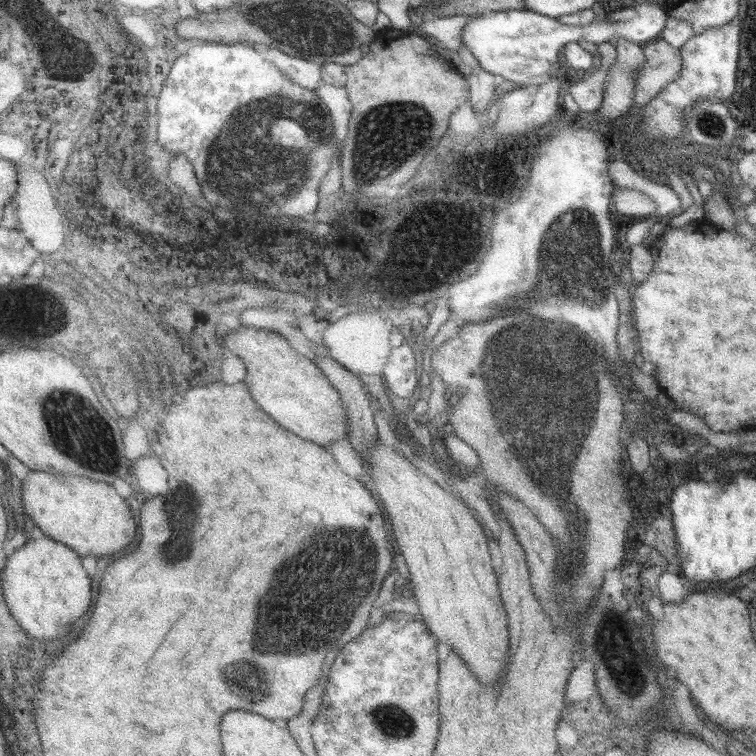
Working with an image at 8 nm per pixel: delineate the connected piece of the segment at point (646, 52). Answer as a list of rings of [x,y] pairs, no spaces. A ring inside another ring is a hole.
[[[661,38],[641,45],[643,63],[635,70],[633,82],[633,98],[631,106],[643,107],[651,97],[675,80],[681,70],[681,53],[678,48],[667,44]]]

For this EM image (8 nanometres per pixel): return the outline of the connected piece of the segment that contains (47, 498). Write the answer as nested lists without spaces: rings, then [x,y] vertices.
[[[30,469],[23,484],[27,514],[47,537],[68,544],[79,555],[107,556],[125,550],[137,536],[137,520],[115,486],[77,475],[57,475]]]

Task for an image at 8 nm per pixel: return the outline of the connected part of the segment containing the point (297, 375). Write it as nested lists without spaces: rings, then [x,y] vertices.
[[[243,327],[225,336],[225,346],[245,360],[249,374],[244,381],[261,408],[265,408],[281,426],[321,446],[330,446],[335,440],[349,440],[349,414],[341,392],[311,356],[293,347],[287,337],[269,328]]]

